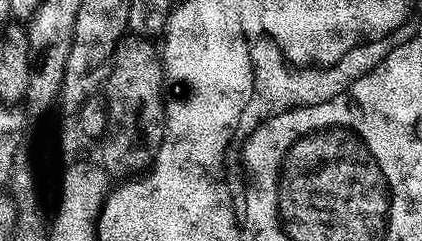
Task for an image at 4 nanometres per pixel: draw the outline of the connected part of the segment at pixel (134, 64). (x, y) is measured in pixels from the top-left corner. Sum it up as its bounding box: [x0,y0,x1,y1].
[99,35,165,179]

